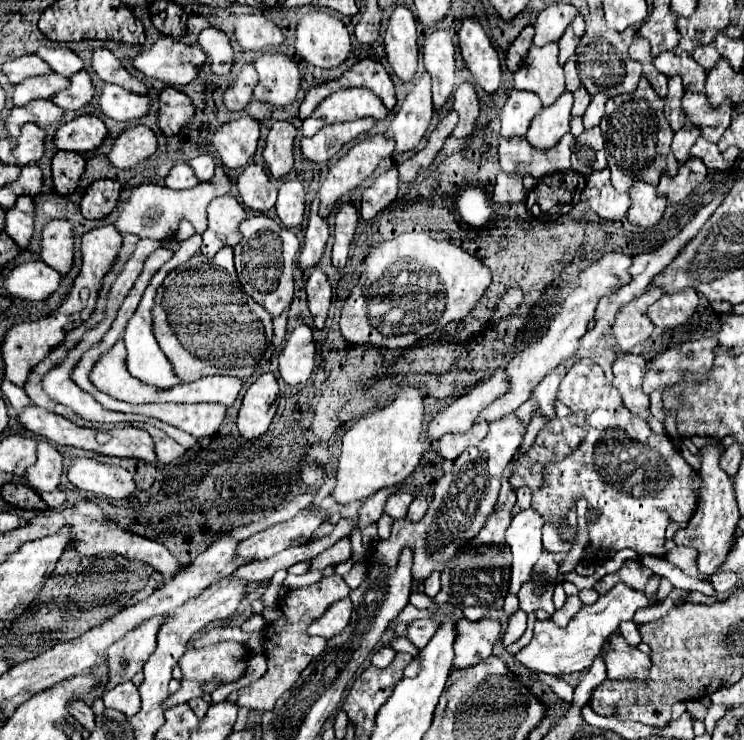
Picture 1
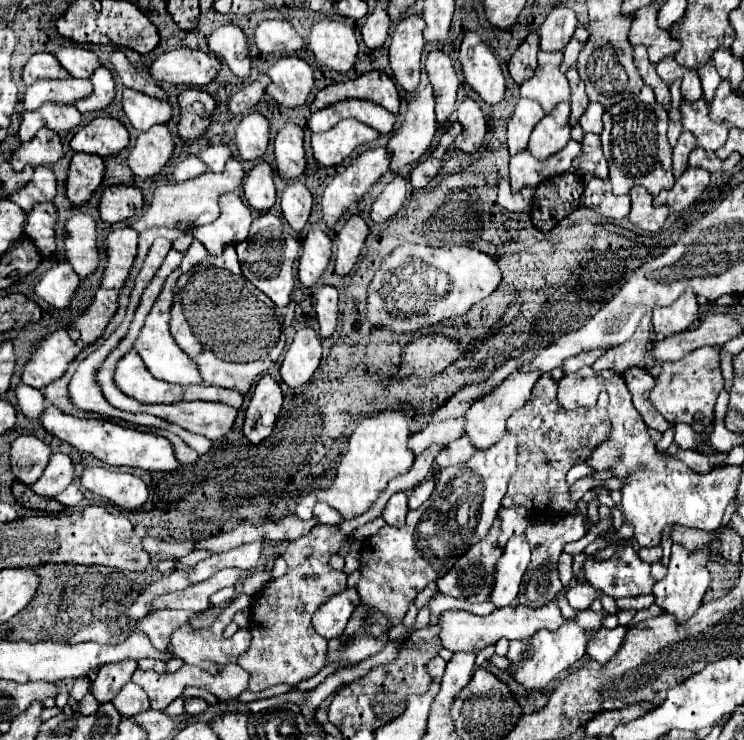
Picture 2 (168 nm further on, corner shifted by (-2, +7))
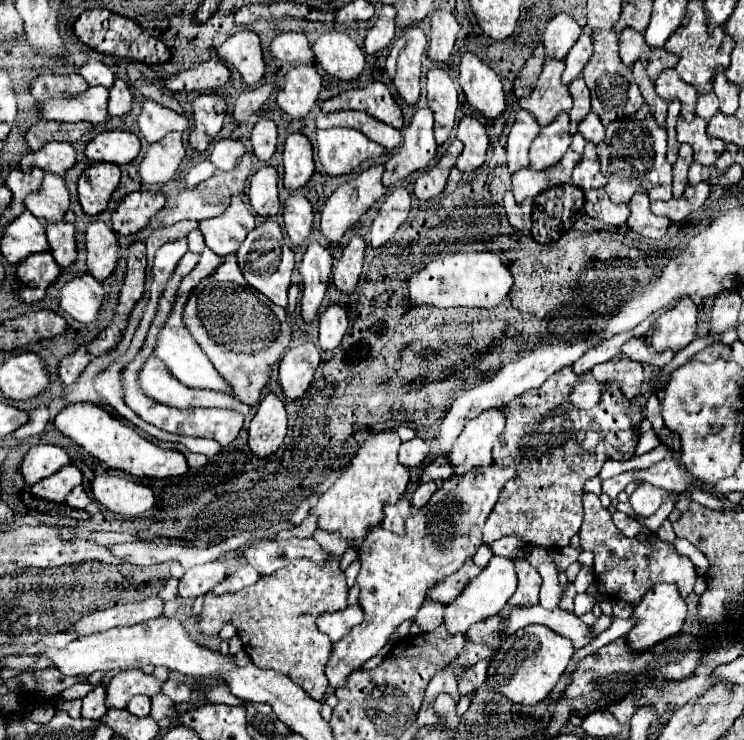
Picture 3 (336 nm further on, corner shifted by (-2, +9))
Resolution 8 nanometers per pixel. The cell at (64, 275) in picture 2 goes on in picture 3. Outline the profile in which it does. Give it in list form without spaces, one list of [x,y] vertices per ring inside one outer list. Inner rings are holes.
[[[92,275],[68,281],[60,289],[60,307],[80,323],[92,323],[100,315],[106,293]]]

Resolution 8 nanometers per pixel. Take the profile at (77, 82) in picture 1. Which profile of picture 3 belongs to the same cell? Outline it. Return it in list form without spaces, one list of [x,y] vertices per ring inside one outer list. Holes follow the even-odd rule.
[[[116,79],[114,87],[110,89],[110,101],[108,101],[108,111],[112,117],[124,117],[132,111],[132,101],[134,101],[134,93],[130,91],[130,87],[122,81]]]

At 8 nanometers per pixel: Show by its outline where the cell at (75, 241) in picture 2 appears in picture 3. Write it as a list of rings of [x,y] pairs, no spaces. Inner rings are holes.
[[[102,221],[90,223],[86,231],[86,255],[88,255],[86,259],[88,271],[98,281],[104,281],[114,273],[116,263],[120,259],[120,251],[116,233],[106,223]]]

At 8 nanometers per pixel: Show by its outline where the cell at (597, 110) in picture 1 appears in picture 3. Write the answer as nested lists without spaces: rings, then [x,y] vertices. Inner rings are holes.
[[[588,115],[580,125],[578,125],[578,131],[582,133],[582,137],[586,139],[586,141],[592,141],[594,145],[598,145],[598,143],[602,143],[604,141],[604,125],[600,123],[600,119],[596,119],[596,115]]]

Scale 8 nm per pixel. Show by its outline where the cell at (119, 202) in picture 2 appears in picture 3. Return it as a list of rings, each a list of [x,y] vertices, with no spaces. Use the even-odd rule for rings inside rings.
[[[130,193],[112,213],[112,229],[118,235],[132,235],[146,229],[152,217],[164,209],[166,197],[162,193]]]

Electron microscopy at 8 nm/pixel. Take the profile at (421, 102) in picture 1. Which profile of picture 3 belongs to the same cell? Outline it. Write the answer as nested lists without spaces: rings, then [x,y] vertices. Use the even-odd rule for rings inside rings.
[[[428,107],[416,109],[410,125],[404,129],[402,145],[396,149],[392,159],[388,159],[388,163],[384,165],[386,167],[382,177],[384,187],[396,185],[398,181],[406,179],[410,173],[422,171],[432,163],[438,147],[434,141],[432,125],[434,125],[432,111]]]

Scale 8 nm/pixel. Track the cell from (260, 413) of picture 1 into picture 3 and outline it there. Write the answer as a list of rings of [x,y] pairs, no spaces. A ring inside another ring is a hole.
[[[268,393],[260,401],[260,407],[248,429],[248,445],[252,453],[260,459],[274,455],[284,443],[286,431],[288,423],[284,403],[274,393]]]

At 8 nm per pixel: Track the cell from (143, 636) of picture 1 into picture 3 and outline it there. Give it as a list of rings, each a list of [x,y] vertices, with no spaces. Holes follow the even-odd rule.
[[[104,685],[96,687],[92,693],[88,693],[82,699],[82,717],[84,719],[98,721],[106,711],[108,711],[108,707],[104,703]]]

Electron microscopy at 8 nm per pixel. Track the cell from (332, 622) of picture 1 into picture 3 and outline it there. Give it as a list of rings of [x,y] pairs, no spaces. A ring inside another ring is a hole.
[[[350,605],[344,611],[336,613],[324,613],[318,617],[318,631],[328,635],[330,641],[342,639],[346,633],[352,631],[352,627],[360,625],[364,621],[364,611],[360,605]]]

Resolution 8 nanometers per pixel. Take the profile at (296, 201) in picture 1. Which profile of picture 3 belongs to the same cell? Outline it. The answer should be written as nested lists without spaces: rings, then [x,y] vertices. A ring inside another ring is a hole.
[[[294,193],[292,197],[286,199],[282,217],[284,217],[284,229],[290,241],[294,245],[302,245],[308,239],[312,231],[312,221],[314,221],[314,211],[310,201],[304,195]]]

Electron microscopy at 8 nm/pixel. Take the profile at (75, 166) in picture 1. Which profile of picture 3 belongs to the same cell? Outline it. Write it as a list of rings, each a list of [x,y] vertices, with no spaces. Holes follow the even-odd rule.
[[[92,163],[78,181],[78,195],[84,213],[98,215],[108,207],[112,193],[120,183],[120,167],[110,163]]]

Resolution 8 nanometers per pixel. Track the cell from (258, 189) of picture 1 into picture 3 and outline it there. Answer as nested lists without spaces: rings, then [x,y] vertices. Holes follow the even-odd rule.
[[[264,165],[252,175],[250,189],[248,189],[250,205],[258,215],[274,217],[280,211],[278,199],[278,173],[272,165]]]

